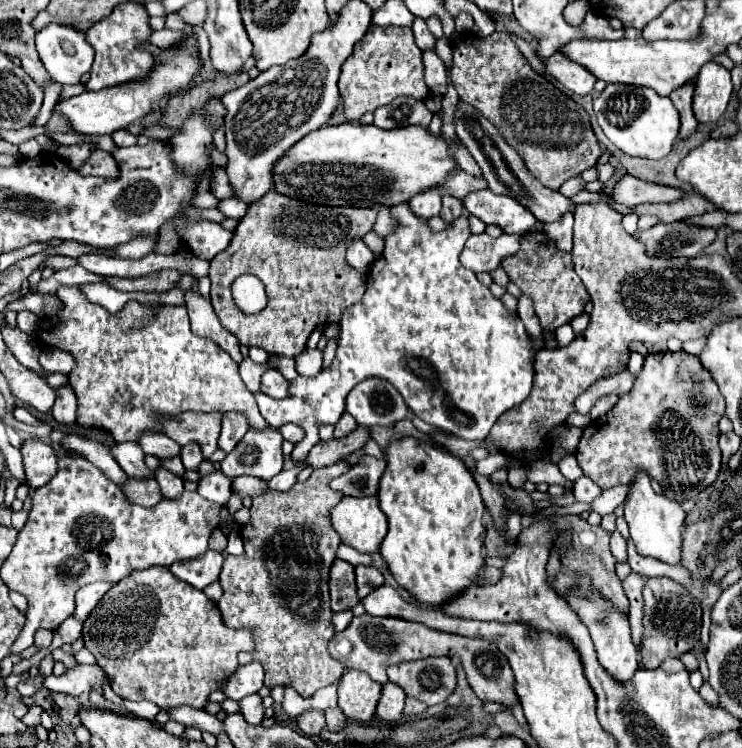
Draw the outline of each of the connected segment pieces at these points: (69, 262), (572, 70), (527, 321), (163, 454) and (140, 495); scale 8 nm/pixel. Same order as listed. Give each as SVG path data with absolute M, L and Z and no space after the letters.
M52 256L52 258L48 258L44 264L46 264L46 266L52 266L54 270L62 270L62 268L74 266L76 260L74 260L74 258L66 258L66 256Z
M558 52L552 54L550 58L546 58L544 64L546 64L546 72L550 76L554 76L562 86L572 90L574 94L584 96L584 94L592 92L596 78L584 66L570 62L566 56L562 56Z
M522 294L522 296L518 298L518 310L516 310L516 314L518 314L520 320L524 322L526 330L530 330L530 336L538 342L538 338L542 336L542 326L540 326L540 322L538 322L536 314L534 314L532 300L530 300L526 294Z
M146 434L146 438L142 438L140 446L146 454L156 456L160 460L180 456L180 444L170 440L166 434Z
M126 480L126 490L124 490L126 498L130 498L130 502L136 502L140 506L156 506L162 500L160 488L154 480Z

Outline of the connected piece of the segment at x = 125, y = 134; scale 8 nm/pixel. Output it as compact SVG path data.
M118 130L118 132L114 132L114 134L112 134L112 140L114 140L116 146L132 146L132 144L136 144L136 136L130 134L128 130Z

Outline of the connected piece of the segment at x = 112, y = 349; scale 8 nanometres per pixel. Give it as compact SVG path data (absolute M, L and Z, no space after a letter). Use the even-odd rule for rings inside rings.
M60 286L58 292L56 292L58 300L62 302L62 310L58 310L54 316L48 316L48 318L42 318L38 322L38 328L34 332L34 338L40 342L40 344L46 344L46 346L54 346L54 348L60 348L60 350L66 350L74 356L76 364L70 372L70 384L76 392L76 398L78 398L78 424L82 428L98 428L98 430L106 430L108 434L112 434L112 438L116 442L138 442L140 436L146 432L146 430L152 430L152 432L162 432L162 424L158 422L160 416L178 416L182 412L188 412L188 410L197 410L197 412L244 412L248 416L248 422L252 428L260 430L260 428L266 428L266 420L262 418L262 414L258 414L258 406L256 406L256 400L252 396L252 392L246 388L246 384L242 382L240 374L238 374L238 364L230 358L228 352L224 352L218 344L214 344L210 338L200 338L200 336L194 336L192 330L190 330L190 320L188 320L188 312L186 312L186 306L162 306L160 310L152 310L150 306L144 306L140 302L128 302L120 312L116 314L110 314L106 308L98 306L98 304L92 304L88 302L88 298L84 296L84 292L78 288L78 286Z

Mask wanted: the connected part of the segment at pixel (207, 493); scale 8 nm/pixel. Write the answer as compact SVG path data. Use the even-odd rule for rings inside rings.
M214 472L198 482L198 494L210 502L226 504L230 498L230 484L230 478L226 478L222 472Z

